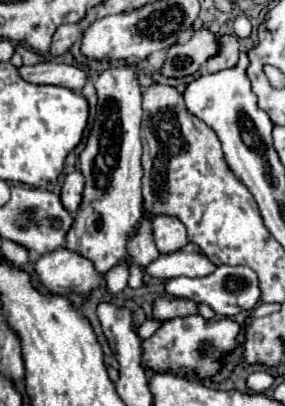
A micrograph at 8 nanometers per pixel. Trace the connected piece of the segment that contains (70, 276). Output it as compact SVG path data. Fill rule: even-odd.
M66 247L42 255L34 271L40 283L54 295L88 295L104 283L104 275L96 271L90 259Z

